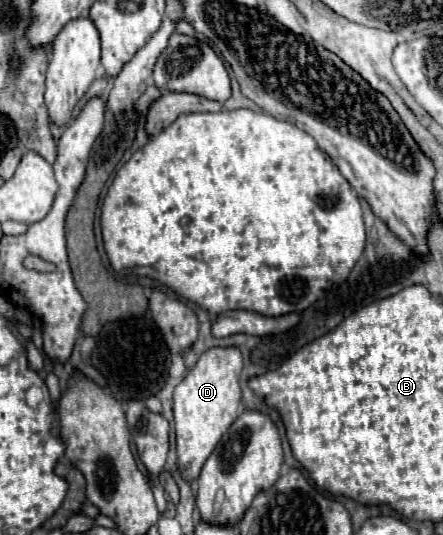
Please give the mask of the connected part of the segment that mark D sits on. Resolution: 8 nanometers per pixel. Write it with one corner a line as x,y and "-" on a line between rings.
210,348
200,356
196,366
174,390
174,430
178,470
184,480
192,482
200,476
206,458
212,454
222,434
238,418
242,400
240,378
242,356
238,348

